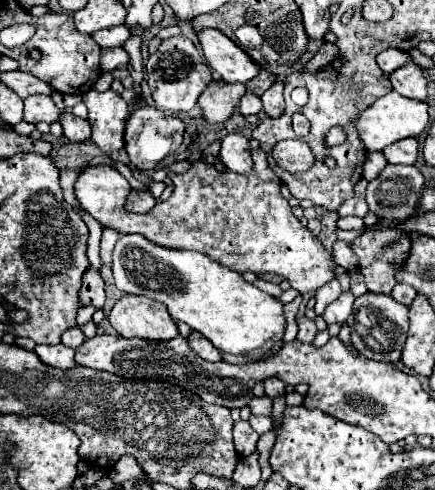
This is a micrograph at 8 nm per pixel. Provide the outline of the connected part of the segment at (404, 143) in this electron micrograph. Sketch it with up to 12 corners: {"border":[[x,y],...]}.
{"border":[[406,138],[382,150],[388,164],[414,164],[418,140]]}

